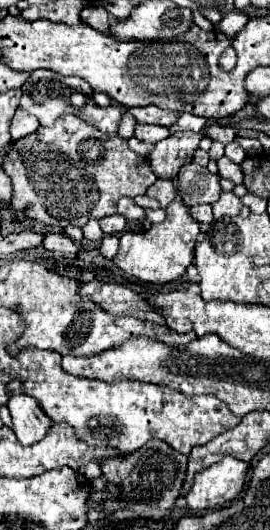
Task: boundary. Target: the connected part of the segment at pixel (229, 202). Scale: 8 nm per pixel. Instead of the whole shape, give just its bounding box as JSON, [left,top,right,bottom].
[212,191,242,219]

